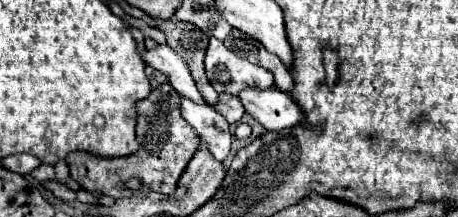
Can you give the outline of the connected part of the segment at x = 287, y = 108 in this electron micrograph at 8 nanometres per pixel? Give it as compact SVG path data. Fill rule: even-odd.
M279 89L267 91L243 91L239 95L245 111L257 119L267 131L281 131L297 125L305 125L307 117L301 107Z

